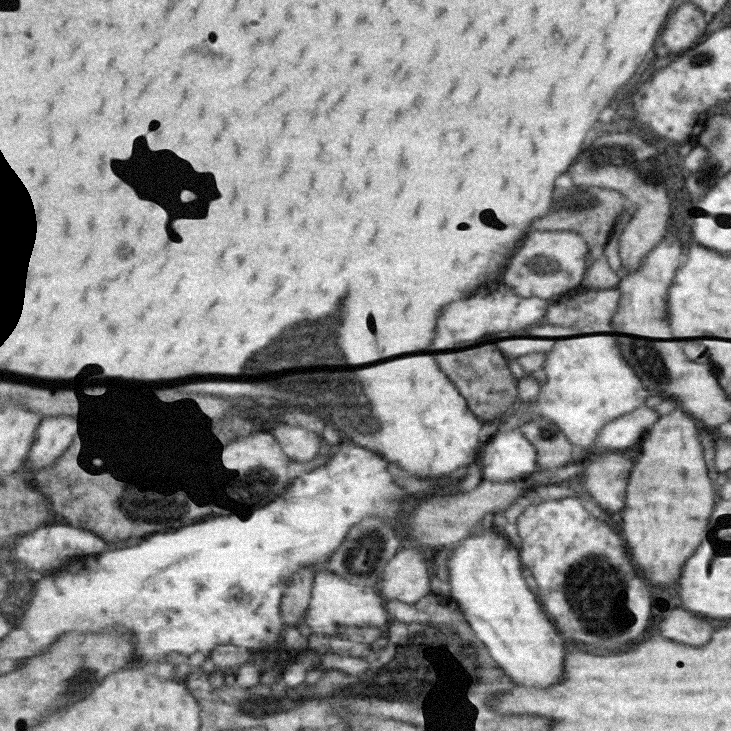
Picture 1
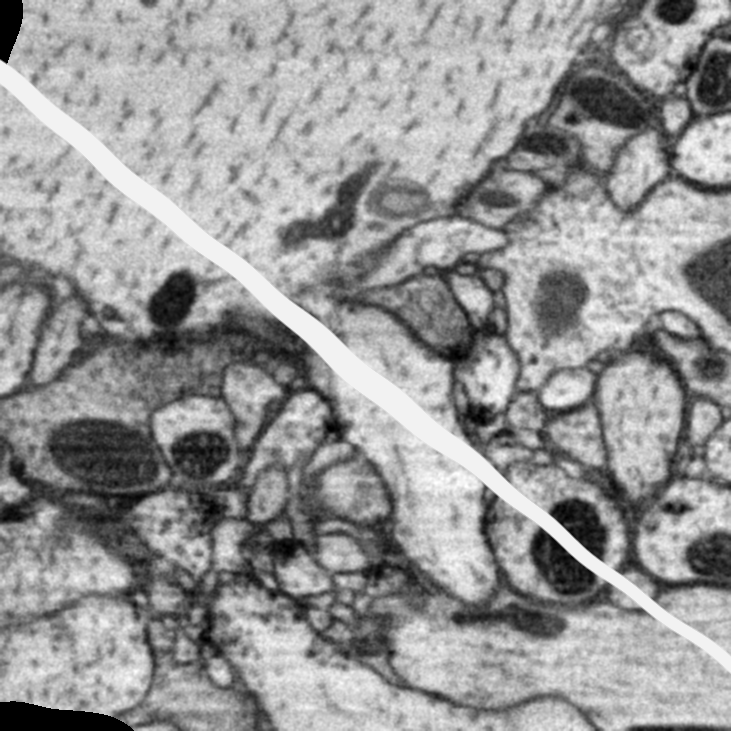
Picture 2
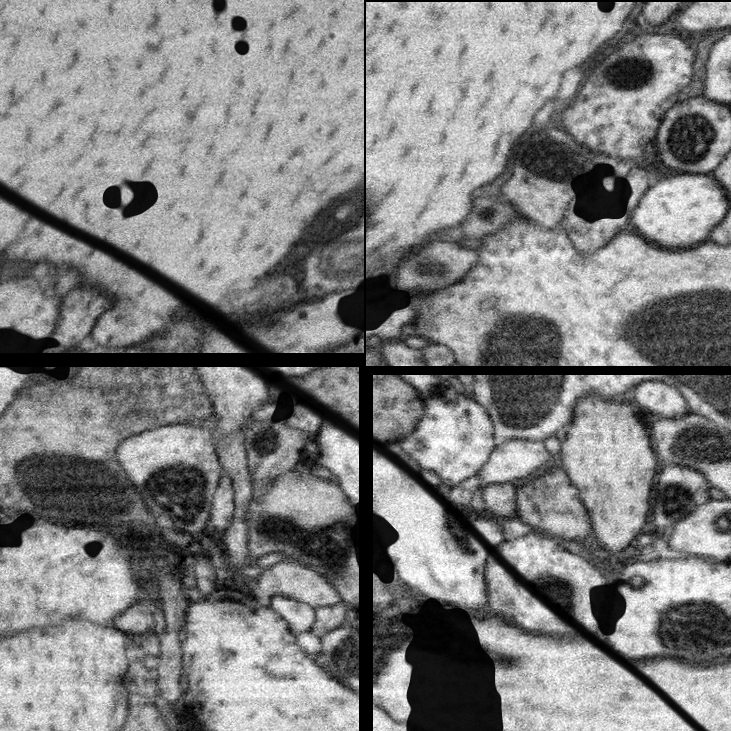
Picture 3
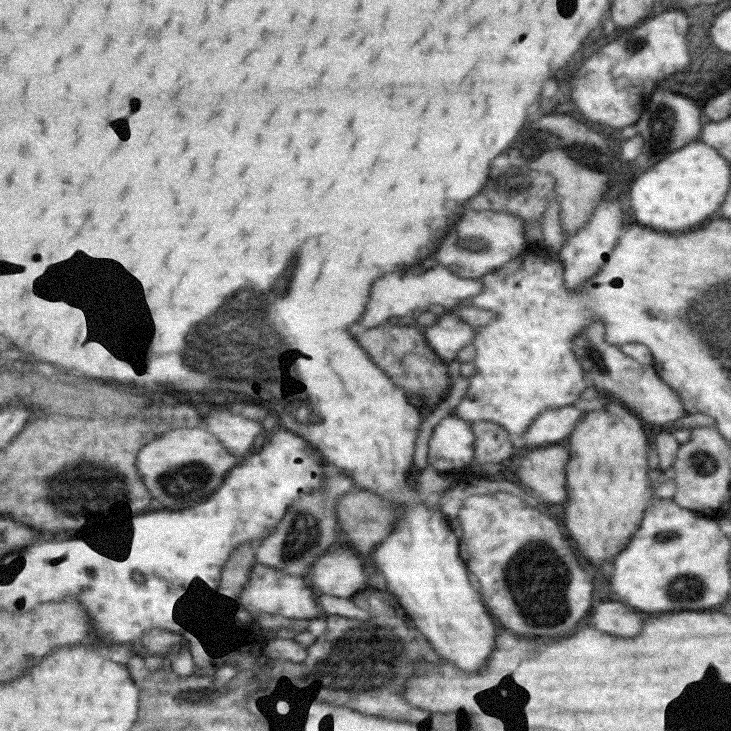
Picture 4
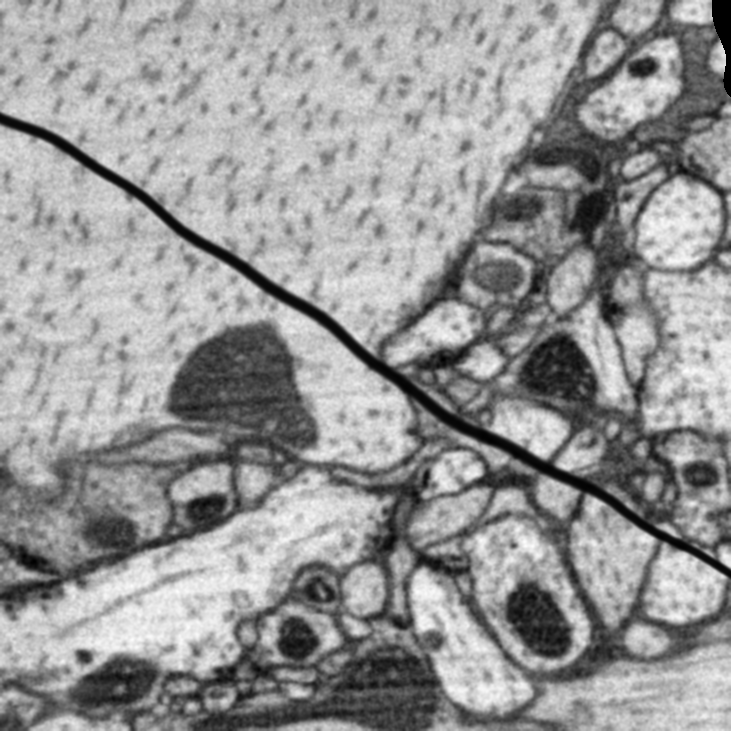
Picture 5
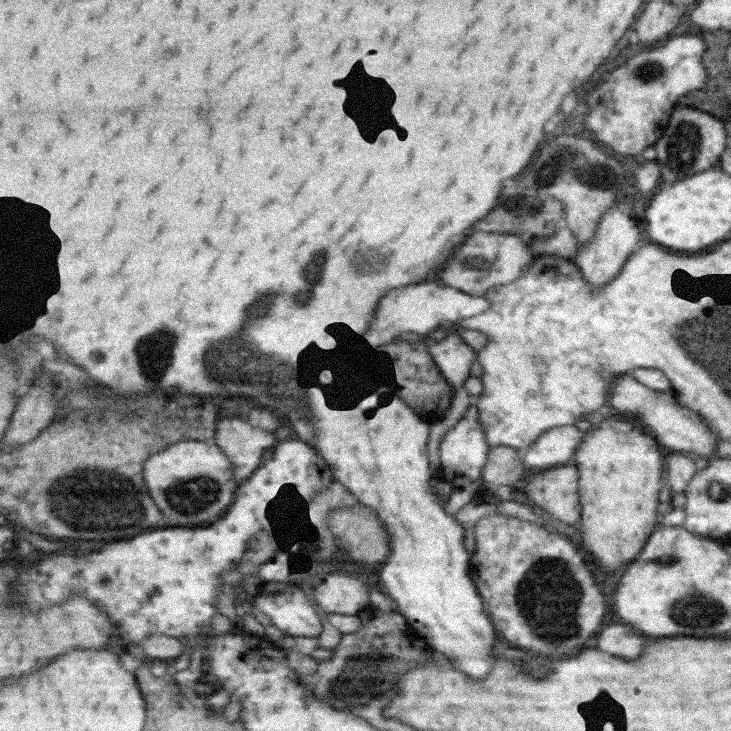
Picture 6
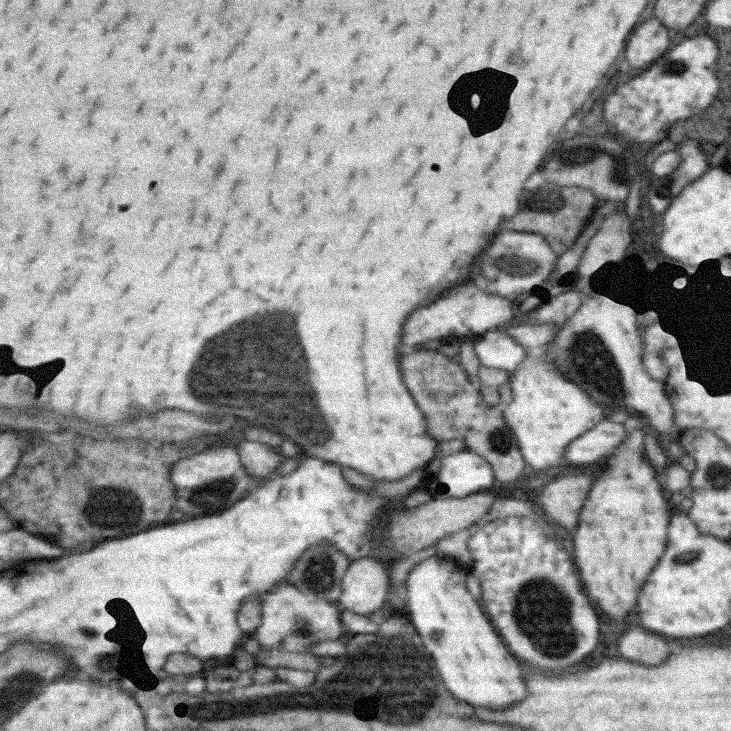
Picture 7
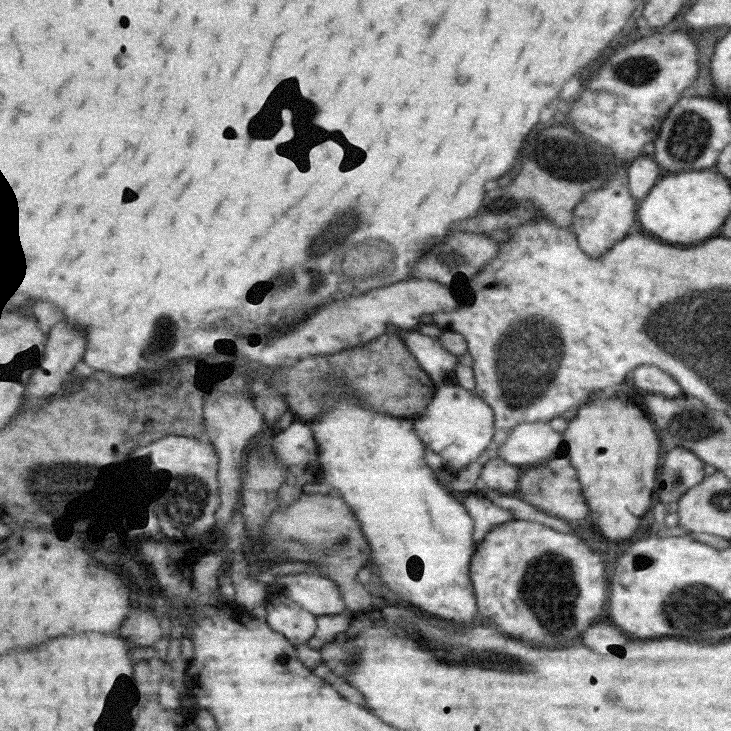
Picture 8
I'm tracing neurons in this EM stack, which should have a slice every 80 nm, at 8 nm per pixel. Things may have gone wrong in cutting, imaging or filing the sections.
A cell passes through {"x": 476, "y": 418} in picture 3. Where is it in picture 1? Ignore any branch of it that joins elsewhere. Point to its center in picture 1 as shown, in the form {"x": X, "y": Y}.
{"x": 510, "y": 455}

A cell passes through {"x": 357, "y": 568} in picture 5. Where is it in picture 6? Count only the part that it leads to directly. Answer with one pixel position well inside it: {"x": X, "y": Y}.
{"x": 337, "y": 593}

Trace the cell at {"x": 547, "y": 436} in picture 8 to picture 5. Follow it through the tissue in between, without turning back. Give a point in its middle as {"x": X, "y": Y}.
{"x": 587, "y": 448}

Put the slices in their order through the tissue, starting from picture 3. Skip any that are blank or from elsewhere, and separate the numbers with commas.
3, 8, 2, 6, 4, 1, 7, 5

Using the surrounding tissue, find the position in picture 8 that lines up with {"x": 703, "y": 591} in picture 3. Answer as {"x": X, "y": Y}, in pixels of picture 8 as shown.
{"x": 703, "y": 573}

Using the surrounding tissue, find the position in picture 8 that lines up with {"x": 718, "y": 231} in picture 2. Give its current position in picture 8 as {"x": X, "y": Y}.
{"x": 689, "y": 290}

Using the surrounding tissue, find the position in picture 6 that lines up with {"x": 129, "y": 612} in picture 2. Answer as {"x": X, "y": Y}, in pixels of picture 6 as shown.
{"x": 117, "y": 655}

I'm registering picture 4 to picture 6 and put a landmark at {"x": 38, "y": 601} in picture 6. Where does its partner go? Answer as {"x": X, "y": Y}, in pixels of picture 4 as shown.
{"x": 27, "y": 590}

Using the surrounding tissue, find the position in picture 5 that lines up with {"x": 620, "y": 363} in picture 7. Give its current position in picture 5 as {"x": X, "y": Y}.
{"x": 593, "y": 371}

